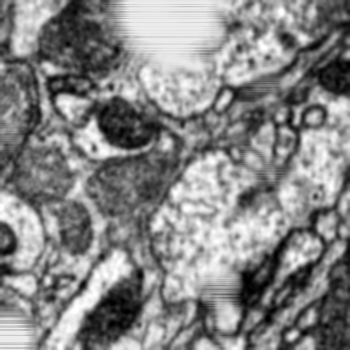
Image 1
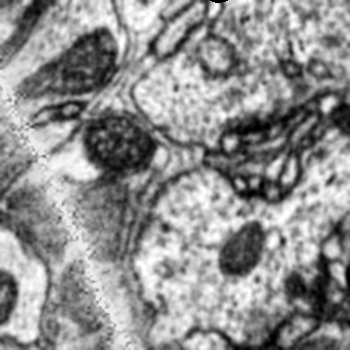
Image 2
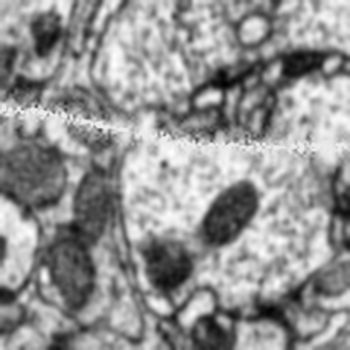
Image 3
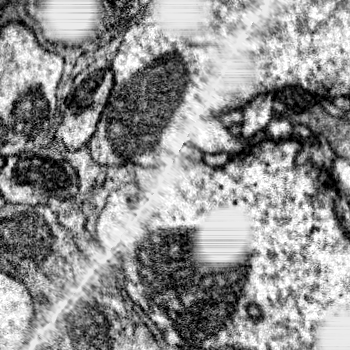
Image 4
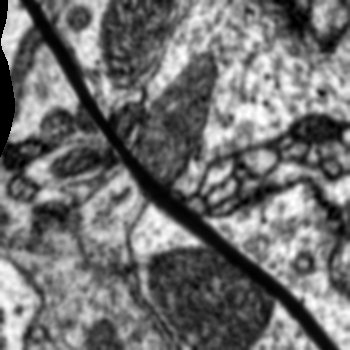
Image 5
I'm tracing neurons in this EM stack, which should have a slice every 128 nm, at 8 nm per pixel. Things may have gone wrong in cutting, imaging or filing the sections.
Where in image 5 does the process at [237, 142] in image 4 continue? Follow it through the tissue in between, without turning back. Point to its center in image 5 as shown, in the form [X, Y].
[220, 172]

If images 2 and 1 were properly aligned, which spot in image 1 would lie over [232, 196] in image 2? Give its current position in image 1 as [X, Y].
[227, 160]

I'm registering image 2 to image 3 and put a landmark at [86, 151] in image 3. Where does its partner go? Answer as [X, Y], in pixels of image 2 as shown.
[92, 178]

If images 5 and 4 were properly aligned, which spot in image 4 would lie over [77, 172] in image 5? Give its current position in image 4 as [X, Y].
[28, 182]

